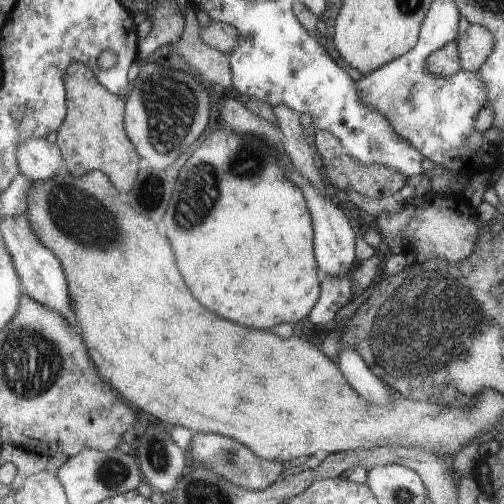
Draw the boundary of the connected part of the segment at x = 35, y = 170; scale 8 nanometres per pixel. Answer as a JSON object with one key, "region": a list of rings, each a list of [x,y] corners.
{"region":[[[30,138],[30,140],[24,140],[24,142],[18,146],[18,165],[21,168],[21,174],[38,182],[50,180],[50,178],[54,178],[58,172],[65,170],[64,156],[62,156],[60,148],[48,142],[47,138]]]}

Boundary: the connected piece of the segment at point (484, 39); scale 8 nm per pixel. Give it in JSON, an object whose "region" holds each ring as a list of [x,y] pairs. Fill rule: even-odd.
{"region":[[[474,23],[457,37],[459,56],[463,71],[478,71],[494,48],[493,35],[481,25]]]}

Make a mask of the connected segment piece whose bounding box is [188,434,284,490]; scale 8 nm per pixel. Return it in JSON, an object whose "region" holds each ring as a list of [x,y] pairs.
{"region":[[[196,434],[190,444],[188,456],[191,465],[208,468],[214,474],[224,476],[231,484],[250,490],[265,490],[268,486],[272,486],[284,470],[280,460],[262,460],[254,452],[250,452],[244,444],[218,434]]]}

